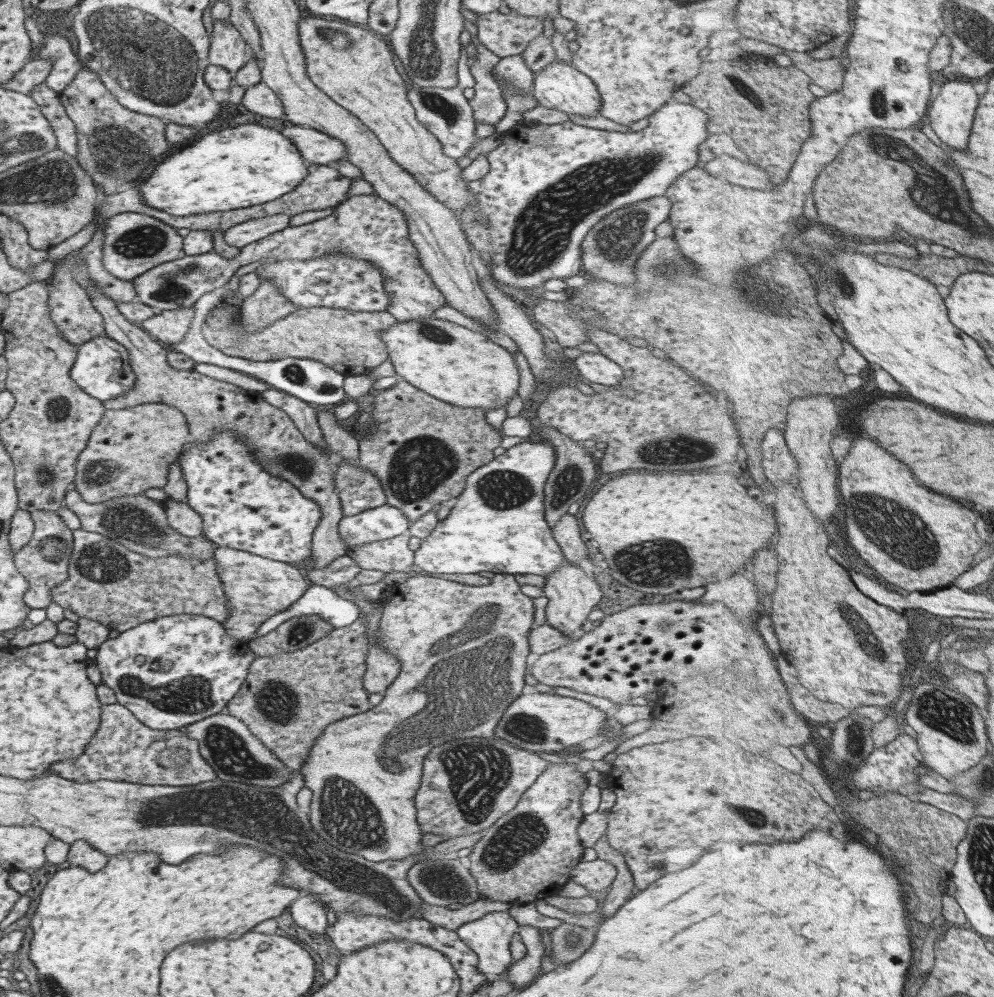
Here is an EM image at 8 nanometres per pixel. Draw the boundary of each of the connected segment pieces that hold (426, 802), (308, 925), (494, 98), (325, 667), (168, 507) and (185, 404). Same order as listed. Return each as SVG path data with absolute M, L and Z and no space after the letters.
M494 736L473 739L454 738L430 748L423 759L420 783L414 796L417 825L423 834L431 833L447 839L484 831L516 805L519 797L551 762L550 756L515 748L507 741Z
M314 894L300 897L290 906L291 918L297 926L311 930L315 934L325 934L327 923L325 921L325 909L314 898Z
M465 19L462 21L463 29L468 31L470 36L469 45L476 50L477 58L468 68L475 81L473 98L468 100L471 113L473 113L472 119L475 123L483 122L483 124L495 126L506 112L506 104L497 83L491 80L489 71L491 66L497 64L500 59L477 40L476 25Z
M359 618L352 624L334 628L329 634L301 650L255 657L238 692L226 704L227 714L245 723L247 730L268 748L285 766L295 772L304 763L313 741L333 721L344 719L370 709L362 684L368 652L368 626Z
M167 498L163 502L167 524L183 536L198 537L202 532L201 516L185 501Z
M76 250L53 262L53 272L69 271L73 280L78 282L87 293L93 308L97 309L104 320L104 331L109 339L125 348L129 357L129 366L135 380L133 386L123 395L102 402L105 409L131 408L138 404L165 403L178 408L188 422L189 439L196 442L206 442L216 430L232 430L240 436L254 452L256 462L271 476L282 478L292 484L303 496L307 496L319 505L320 522L312 532L310 557L313 560L311 570L327 568L327 564L335 558L346 555L346 546L339 539L336 526L342 517L340 500L334 486L336 461L322 451L321 447L310 443L294 425L291 416L281 409L267 404L257 392L239 390L233 384L219 382L197 374L193 370L173 370L166 361L168 349L163 344L151 338L137 324L129 322L118 310L110 298L100 293L100 290L89 280L89 275Z

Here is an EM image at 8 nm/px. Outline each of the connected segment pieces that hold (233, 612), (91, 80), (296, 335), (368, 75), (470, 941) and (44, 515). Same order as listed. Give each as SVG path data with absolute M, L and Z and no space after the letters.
M217 547L214 556L217 563L217 577L223 584L229 611L229 618L220 624L229 636L245 643L250 638L258 636L260 629L271 617L295 603L309 587L309 582L305 582L299 570L289 563L268 560L226 547Z
M83 68L77 72L58 96L75 128L78 165L92 178L101 195L108 195L123 182L137 182L141 172L167 154L165 121L154 116L138 115L121 107L92 71Z
M309 307L297 308L283 318L250 334L240 330L244 325L240 322L240 314L232 318L224 328L210 328L205 322L200 332L210 347L227 356L255 362L281 360L285 357L304 357L321 361L321 364L345 376L366 374L388 358L383 340L378 334L395 321L396 318L387 310L361 312L329 307Z
M319 16L300 18L297 21L298 39L304 53L305 73L309 81L320 89L333 103L341 106L346 112L355 115L362 124L377 138L377 141L388 152L403 170L406 170L422 187L456 217L464 216L465 208L475 207L472 192L466 188L467 182L459 179L461 168L442 153L441 145L429 131L417 122L415 111L409 105L407 88L399 76L395 64L392 64L391 48L387 40L363 26L355 26L321 19Z
M493 911L476 920L461 924L454 931L459 940L468 946L477 955L476 971L482 975L494 978L501 976L506 970L511 969L513 960L509 955L509 942L511 935L518 930L518 924L509 916L507 911Z
M35 510L30 513L34 529L27 541L27 545L13 555L15 569L27 582L27 591L22 594L22 599L29 609L45 609L51 602L51 588L55 588L67 579L67 568L70 554L72 552L72 530L68 529L61 518L55 512L48 510Z

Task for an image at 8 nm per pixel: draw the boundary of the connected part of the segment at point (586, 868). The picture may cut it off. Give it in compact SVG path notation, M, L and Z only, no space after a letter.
M580 860L570 872L569 880L586 888L591 894L607 890L607 886L613 882L615 875L616 868L607 861Z

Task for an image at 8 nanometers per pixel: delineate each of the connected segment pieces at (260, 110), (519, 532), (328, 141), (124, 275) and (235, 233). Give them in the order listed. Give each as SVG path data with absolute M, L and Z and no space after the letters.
M263 82L245 89L240 103L250 113L263 116L263 118L279 119L279 116L284 114L281 101Z
M544 441L538 443L523 442L515 444L508 449L505 449L503 454L494 456L487 464L482 464L479 468L473 469L471 474L466 478L463 490L454 498L453 504L450 506L449 514L438 520L433 530L426 536L422 537L419 548L413 552L413 564L421 572L425 573L444 573L444 574L476 574L481 571L491 572L495 575L533 575L536 579L544 579L549 574L555 572L564 561L561 548L555 543L555 538L544 519L544 484L554 465L554 450Z
M298 125L288 127L281 128L281 135L295 145L305 164L330 166L331 163L341 159L346 160L345 145L337 139L308 127Z
M123 212L110 216L102 236L103 268L119 280L131 281L147 268L183 257L182 237L175 229L152 216Z
M275 214L241 222L222 232L223 242L227 246L243 248L246 244L265 238L268 234L287 227L290 217L291 215Z

